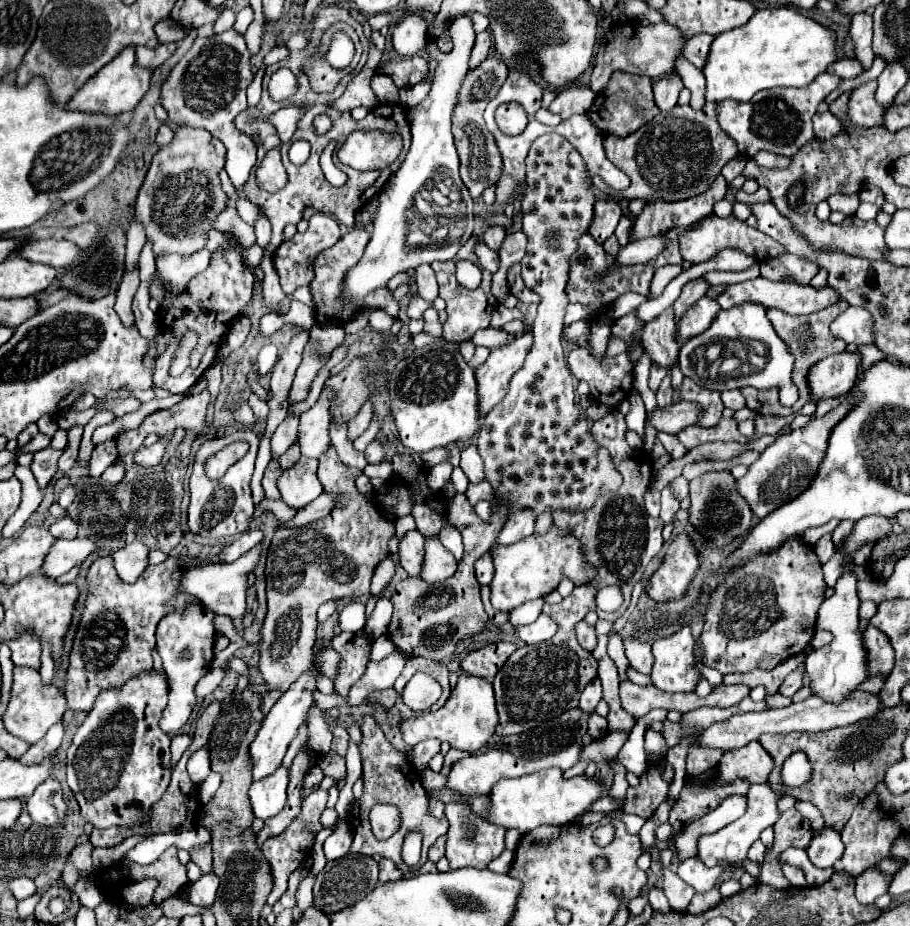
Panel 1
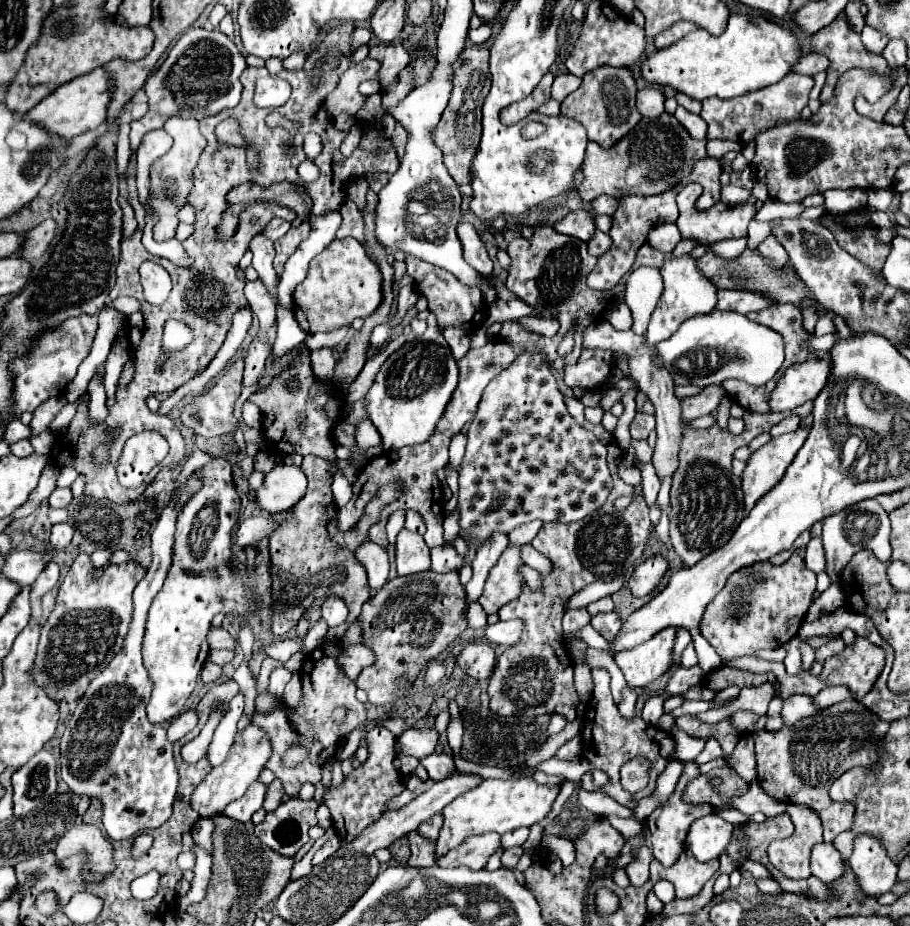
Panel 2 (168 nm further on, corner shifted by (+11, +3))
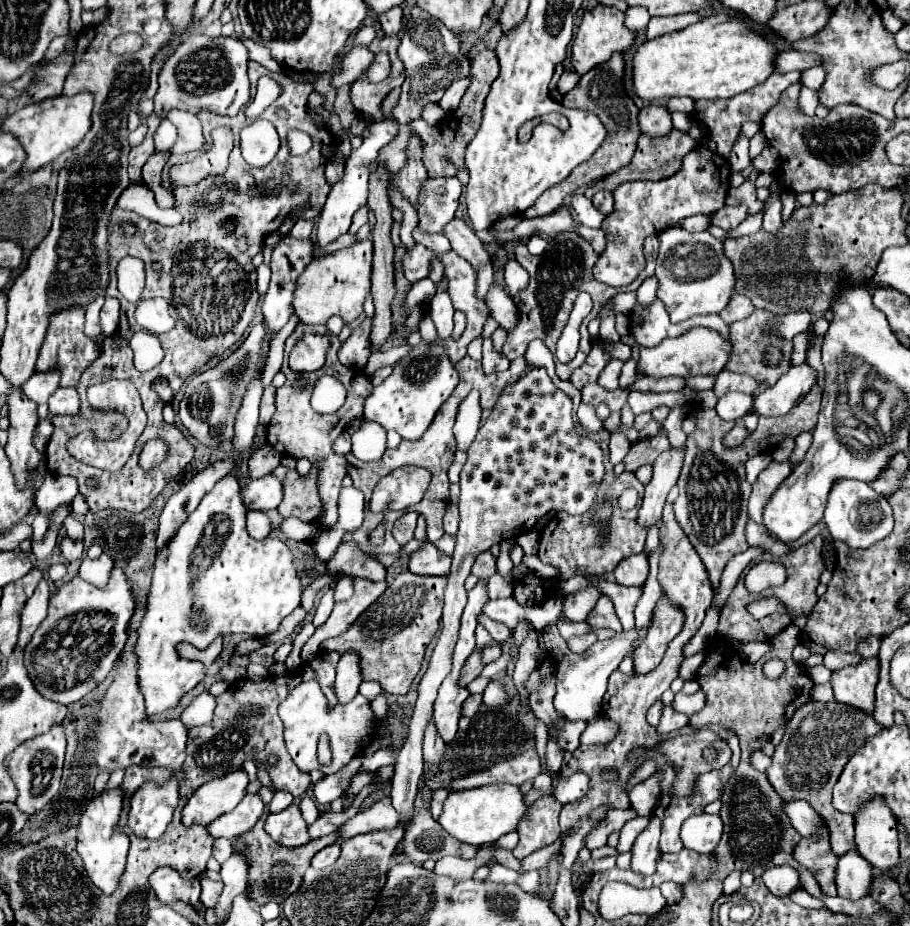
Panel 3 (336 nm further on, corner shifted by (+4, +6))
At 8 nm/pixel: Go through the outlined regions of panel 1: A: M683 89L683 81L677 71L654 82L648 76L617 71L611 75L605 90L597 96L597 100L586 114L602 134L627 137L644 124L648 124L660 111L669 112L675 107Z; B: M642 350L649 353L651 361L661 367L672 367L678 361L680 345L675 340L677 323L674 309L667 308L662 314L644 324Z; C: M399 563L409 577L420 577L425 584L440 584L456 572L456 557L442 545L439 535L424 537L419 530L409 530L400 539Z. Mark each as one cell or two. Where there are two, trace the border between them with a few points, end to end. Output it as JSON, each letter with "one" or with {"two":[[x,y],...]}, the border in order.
{"A":{"two":[[653,82],[651,84],[653,99],[660,110]]},"B":"one","C":{"two":[[424,537],[423,557],[420,576]]}}

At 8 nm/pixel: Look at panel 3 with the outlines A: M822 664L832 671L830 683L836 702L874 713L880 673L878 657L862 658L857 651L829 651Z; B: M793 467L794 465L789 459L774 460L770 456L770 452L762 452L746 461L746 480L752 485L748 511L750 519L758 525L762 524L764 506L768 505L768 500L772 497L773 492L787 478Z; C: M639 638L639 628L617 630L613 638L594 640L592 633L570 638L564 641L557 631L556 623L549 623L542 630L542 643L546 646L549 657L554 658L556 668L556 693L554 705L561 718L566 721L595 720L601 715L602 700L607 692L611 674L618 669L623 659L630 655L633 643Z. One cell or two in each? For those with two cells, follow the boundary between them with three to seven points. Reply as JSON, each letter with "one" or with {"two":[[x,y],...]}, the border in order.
{"A":{"two":[[862,659],[854,664],[845,665],[832,671]]},"B":{"two":[[773,458],[758,474],[752,485]]},"C":{"two":[[593,639],[588,648],[580,653],[570,649],[566,645],[566,641]]}}

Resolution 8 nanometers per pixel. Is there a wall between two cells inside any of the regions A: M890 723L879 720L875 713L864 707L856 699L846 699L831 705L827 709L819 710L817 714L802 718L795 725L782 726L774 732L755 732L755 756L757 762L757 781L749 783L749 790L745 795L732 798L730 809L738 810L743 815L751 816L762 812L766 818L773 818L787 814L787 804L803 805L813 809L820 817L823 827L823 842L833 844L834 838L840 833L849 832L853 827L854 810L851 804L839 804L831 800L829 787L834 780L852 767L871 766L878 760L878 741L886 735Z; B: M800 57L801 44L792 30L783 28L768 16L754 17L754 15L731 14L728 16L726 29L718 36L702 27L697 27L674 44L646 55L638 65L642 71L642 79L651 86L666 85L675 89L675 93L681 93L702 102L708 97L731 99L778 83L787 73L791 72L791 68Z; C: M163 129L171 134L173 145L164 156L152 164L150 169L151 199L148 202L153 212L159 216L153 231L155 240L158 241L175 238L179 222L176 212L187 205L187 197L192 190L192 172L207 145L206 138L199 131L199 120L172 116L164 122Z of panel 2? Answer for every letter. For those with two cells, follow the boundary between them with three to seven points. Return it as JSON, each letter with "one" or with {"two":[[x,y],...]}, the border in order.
{"A":{"two":[[757,780],[766,793],[773,798],[787,803]]},"B":"one","C":"one"}

